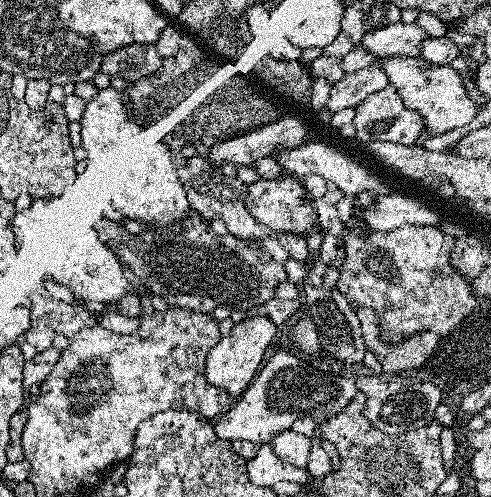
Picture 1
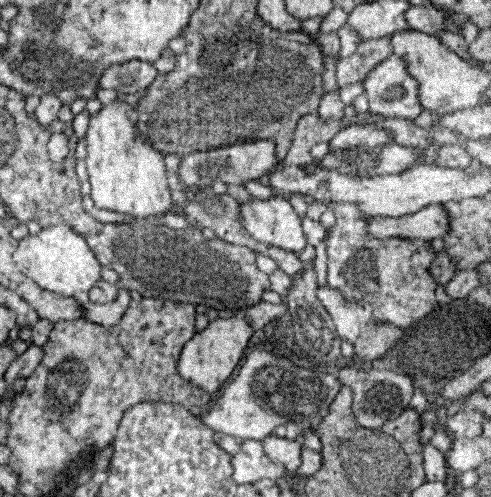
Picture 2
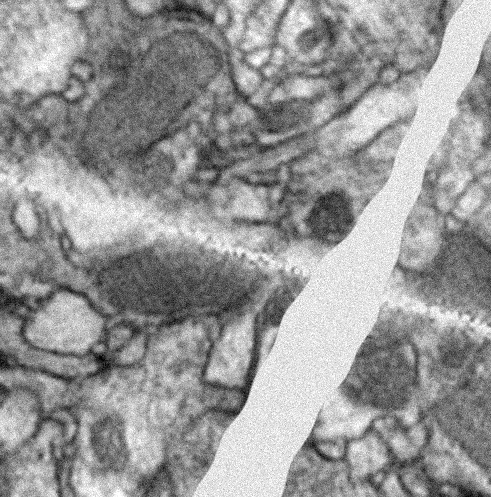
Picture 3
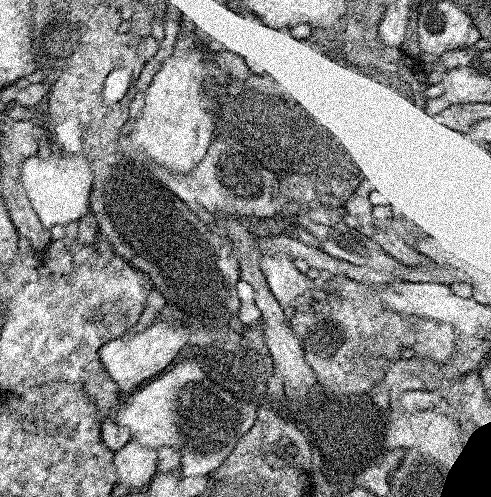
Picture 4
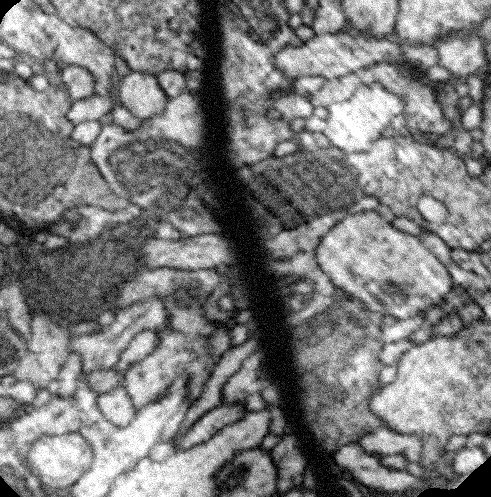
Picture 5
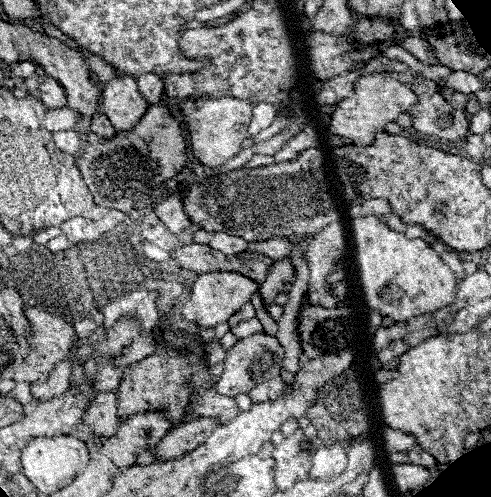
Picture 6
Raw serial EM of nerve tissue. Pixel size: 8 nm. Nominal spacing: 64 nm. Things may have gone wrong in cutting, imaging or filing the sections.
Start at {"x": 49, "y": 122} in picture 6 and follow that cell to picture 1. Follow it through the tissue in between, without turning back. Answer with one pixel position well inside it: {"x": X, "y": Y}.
{"x": 291, "y": 448}

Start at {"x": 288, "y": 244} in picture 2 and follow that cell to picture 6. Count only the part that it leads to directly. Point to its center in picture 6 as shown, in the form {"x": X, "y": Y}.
{"x": 217, "y": 296}

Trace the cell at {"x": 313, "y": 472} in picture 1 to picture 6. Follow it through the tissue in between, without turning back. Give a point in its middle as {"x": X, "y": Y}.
{"x": 68, "y": 141}

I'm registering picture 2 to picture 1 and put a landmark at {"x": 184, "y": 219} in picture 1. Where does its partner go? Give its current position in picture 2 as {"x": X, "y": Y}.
{"x": 170, "y": 224}

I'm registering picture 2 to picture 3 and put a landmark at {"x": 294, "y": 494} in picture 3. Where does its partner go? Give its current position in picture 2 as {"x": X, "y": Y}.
{"x": 174, "y": 467}

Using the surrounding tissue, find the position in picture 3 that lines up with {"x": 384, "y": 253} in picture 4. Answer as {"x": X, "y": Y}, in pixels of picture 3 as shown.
{"x": 309, "y": 101}

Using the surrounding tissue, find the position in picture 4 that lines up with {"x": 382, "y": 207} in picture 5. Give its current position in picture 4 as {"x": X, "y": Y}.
{"x": 131, "y": 131}

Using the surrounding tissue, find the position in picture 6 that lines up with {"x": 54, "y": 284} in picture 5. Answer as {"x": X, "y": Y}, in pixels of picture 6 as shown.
{"x": 48, "y": 286}

